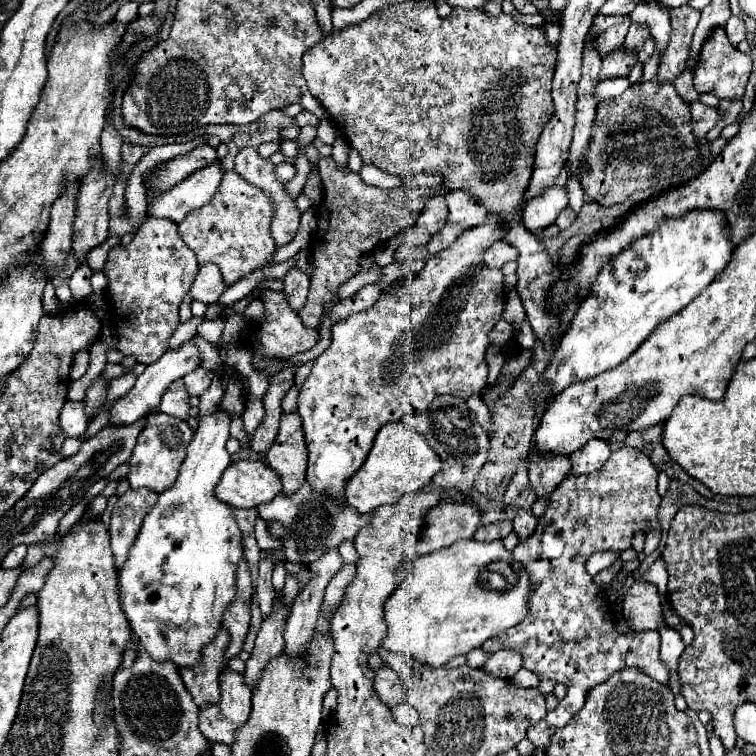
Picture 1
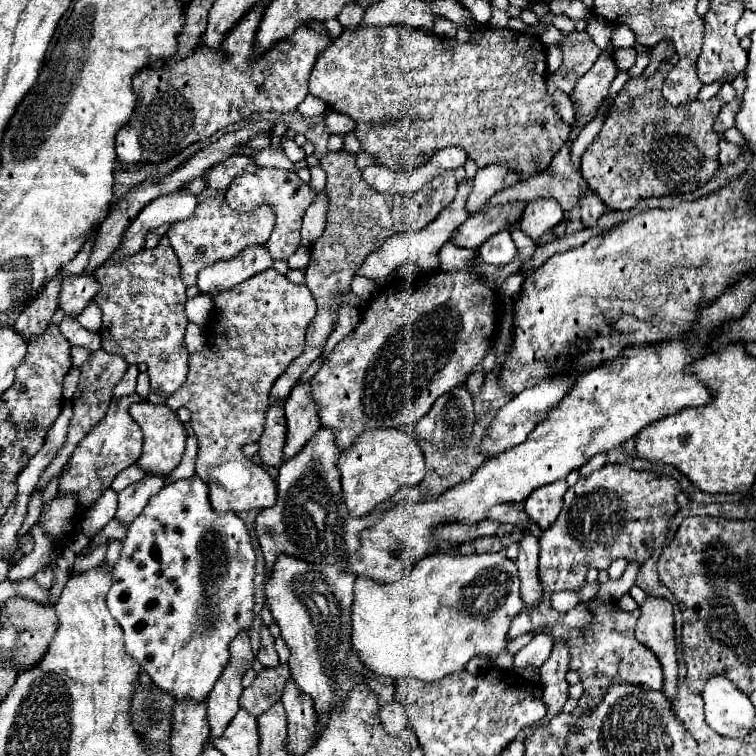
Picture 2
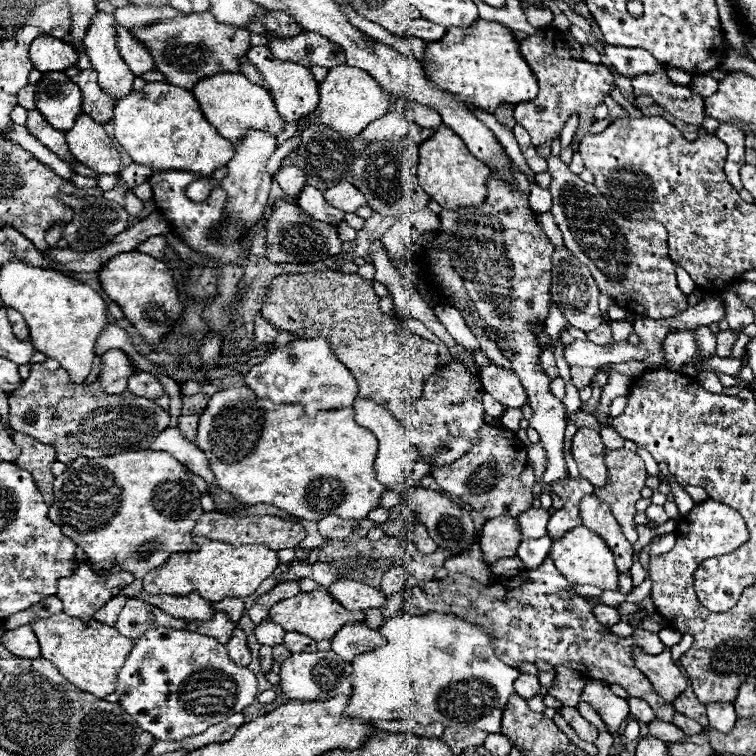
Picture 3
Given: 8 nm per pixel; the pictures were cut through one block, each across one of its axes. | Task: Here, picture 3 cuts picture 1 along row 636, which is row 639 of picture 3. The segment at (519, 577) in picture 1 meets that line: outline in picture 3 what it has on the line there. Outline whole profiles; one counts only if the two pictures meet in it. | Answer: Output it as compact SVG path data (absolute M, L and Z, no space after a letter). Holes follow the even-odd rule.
M440 612L426 616L398 614L380 628L380 634L386 638L382 648L358 654L352 660L352 696L344 716L360 722L396 718L478 728L488 734L500 732L502 712L508 698L516 694L514 680L520 672L496 658L490 634L462 618Z

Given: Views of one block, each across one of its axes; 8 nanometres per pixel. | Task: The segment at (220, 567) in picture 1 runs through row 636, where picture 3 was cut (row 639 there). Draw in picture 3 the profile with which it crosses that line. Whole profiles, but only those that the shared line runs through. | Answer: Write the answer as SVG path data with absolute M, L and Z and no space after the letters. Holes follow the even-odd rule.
M152 628L134 642L130 656L126 658L118 674L118 702L120 706L134 716L138 726L150 732L156 740L182 740L194 734L204 732L208 726L222 722L228 714L244 710L256 698L256 676L250 668L236 666L224 648L210 636L188 632L188 630L170 630L170 628Z

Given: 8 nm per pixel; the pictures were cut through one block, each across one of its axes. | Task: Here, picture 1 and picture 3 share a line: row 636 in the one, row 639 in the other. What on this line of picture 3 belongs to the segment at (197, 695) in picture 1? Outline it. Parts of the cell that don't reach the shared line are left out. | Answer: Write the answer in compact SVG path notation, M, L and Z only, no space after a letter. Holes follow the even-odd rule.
M216 612L216 616L210 622L190 622L186 628L192 632L198 632L198 634L208 634L208 636L216 638L218 642L226 644L236 626L228 620L228 616L224 612Z

